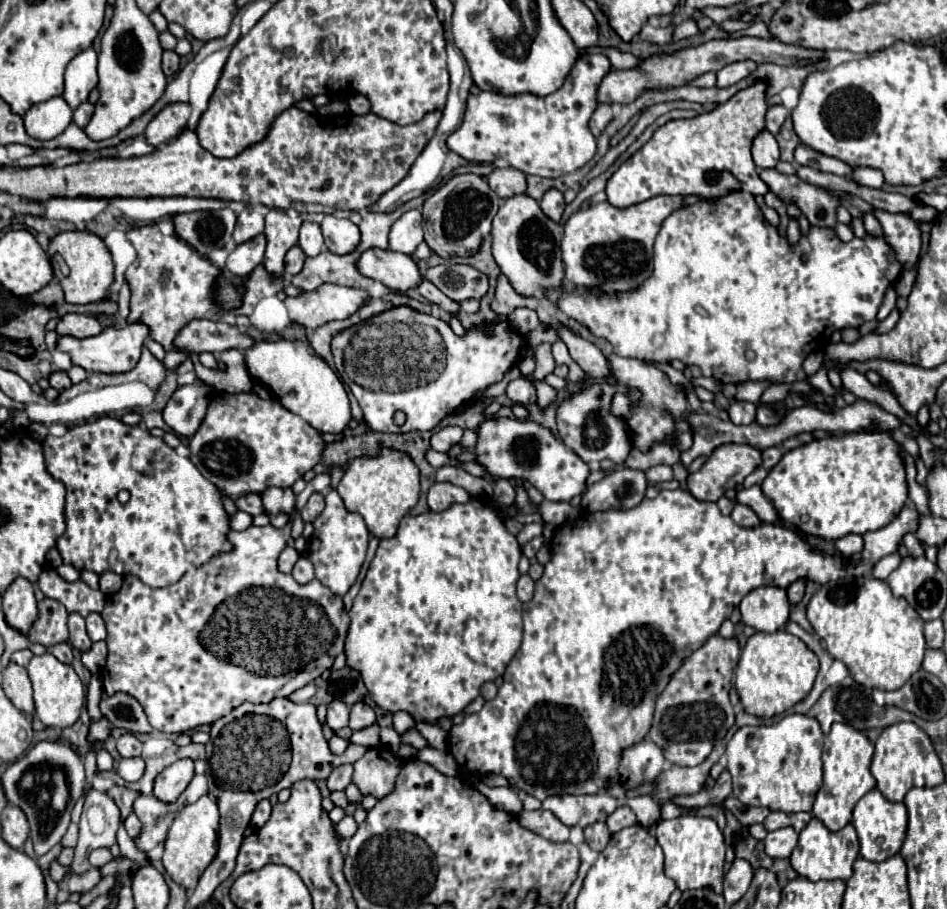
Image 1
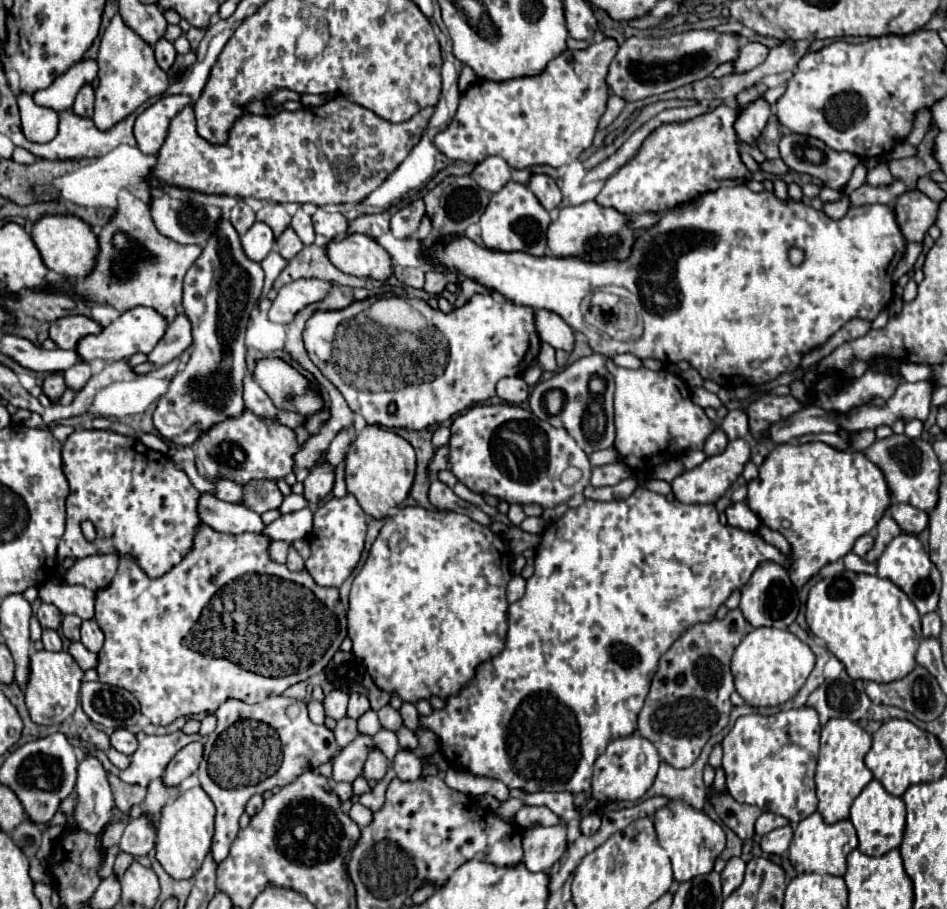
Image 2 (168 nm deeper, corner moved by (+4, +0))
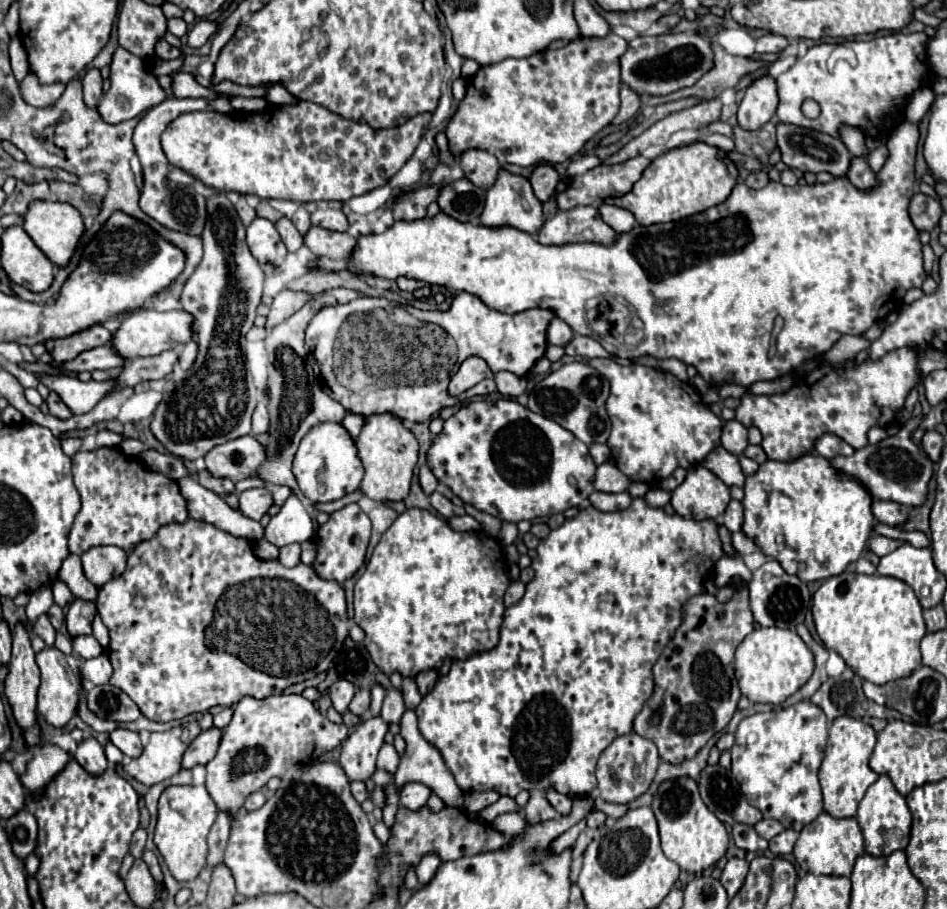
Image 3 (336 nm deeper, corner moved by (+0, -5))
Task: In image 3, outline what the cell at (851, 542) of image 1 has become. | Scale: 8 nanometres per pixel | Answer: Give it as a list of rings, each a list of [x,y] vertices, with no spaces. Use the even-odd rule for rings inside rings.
[[[871,536],[871,540],[869,540],[869,552],[873,552],[873,554],[877,554],[879,558],[881,556],[885,556],[885,554],[889,554],[889,552],[893,552],[897,546],[901,544],[901,540],[891,540],[891,538],[885,538],[885,536]]]

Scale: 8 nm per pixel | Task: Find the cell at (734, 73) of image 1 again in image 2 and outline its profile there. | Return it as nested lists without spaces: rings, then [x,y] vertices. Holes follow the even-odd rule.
[[[747,43],[739,57],[737,57],[737,63],[735,63],[735,73],[745,73],[753,67],[757,67],[761,61],[765,61],[769,53],[769,47],[763,45],[763,43]]]

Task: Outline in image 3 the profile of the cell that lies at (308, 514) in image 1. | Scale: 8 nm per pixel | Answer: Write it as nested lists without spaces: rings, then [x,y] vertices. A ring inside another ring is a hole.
[[[323,422],[313,426],[309,434],[301,440],[299,450],[293,462],[293,474],[299,482],[301,492],[311,502],[331,502],[343,498],[349,492],[355,492],[363,478],[363,466],[357,458],[357,448],[343,424]]]

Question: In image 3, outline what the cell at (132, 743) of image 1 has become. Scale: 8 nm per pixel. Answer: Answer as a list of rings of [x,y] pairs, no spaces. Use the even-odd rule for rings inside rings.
[[[117,728],[111,732],[111,742],[127,756],[131,758],[137,758],[141,752],[143,752],[143,746],[141,746],[141,740],[139,740],[139,734],[137,732],[131,732],[131,730],[123,730],[123,728]]]

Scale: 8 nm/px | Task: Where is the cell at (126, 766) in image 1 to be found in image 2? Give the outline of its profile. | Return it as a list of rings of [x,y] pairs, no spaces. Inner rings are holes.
[[[113,747],[107,751],[107,757],[109,757],[109,761],[111,761],[115,767],[119,767],[119,769],[125,769],[125,767],[129,765],[129,757],[123,755],[123,753],[119,753],[119,751],[113,749]]]

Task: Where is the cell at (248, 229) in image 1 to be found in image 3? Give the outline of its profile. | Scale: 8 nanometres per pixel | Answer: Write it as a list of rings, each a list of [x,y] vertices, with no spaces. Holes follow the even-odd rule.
[[[241,196],[239,198],[239,202],[235,204],[235,208],[237,208],[237,214],[239,214],[239,218],[241,218],[241,222],[243,222],[243,226],[249,226],[253,220],[255,220],[255,210],[245,202],[245,196]]]

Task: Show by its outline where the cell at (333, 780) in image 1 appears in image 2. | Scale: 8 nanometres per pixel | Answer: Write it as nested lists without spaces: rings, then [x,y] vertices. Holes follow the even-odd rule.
[[[359,733],[347,747],[333,761],[333,779],[353,783],[365,765],[365,757],[373,749],[373,739],[369,735]]]

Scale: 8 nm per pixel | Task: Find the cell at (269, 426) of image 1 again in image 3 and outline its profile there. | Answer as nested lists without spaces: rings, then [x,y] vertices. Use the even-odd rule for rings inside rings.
[[[239,436],[211,448],[205,454],[207,470],[215,478],[229,478],[233,482],[255,476],[265,460],[267,450],[257,442],[255,436]]]

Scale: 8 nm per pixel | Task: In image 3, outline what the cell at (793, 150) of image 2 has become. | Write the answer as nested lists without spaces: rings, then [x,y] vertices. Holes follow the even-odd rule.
[[[789,124],[777,126],[777,146],[781,150],[781,162],[791,170],[799,170],[801,174],[829,172],[835,178],[843,178],[843,176],[847,176],[849,166],[851,166],[851,158],[853,158],[841,140],[837,140],[829,134],[823,134],[823,132],[807,130],[801,126],[789,126]]]

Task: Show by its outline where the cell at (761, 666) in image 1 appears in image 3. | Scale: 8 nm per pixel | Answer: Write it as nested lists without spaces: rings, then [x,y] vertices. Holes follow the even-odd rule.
[[[755,628],[735,652],[735,676],[739,680],[741,694],[753,704],[783,704],[811,678],[813,668],[813,652],[793,630]]]

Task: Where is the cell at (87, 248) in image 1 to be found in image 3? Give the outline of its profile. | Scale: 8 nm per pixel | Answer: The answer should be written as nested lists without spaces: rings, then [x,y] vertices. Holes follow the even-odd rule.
[[[35,200],[31,202],[27,214],[25,214],[25,232],[31,236],[31,240],[43,250],[43,254],[57,266],[67,266],[77,250],[79,238],[85,234],[83,218],[79,210],[75,210],[71,204],[63,202],[49,202],[49,200]]]

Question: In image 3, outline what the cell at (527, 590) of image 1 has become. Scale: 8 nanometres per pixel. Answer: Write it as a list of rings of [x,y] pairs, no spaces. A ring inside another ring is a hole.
[[[521,580],[511,582],[511,586],[509,586],[509,588],[507,588],[507,592],[505,592],[505,606],[515,604],[523,594],[525,594],[525,584],[523,584]]]

